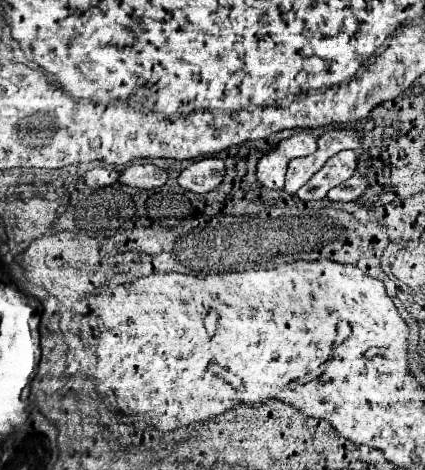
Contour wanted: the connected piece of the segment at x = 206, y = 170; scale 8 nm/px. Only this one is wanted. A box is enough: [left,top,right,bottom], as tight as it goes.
[178,157,226,193]

